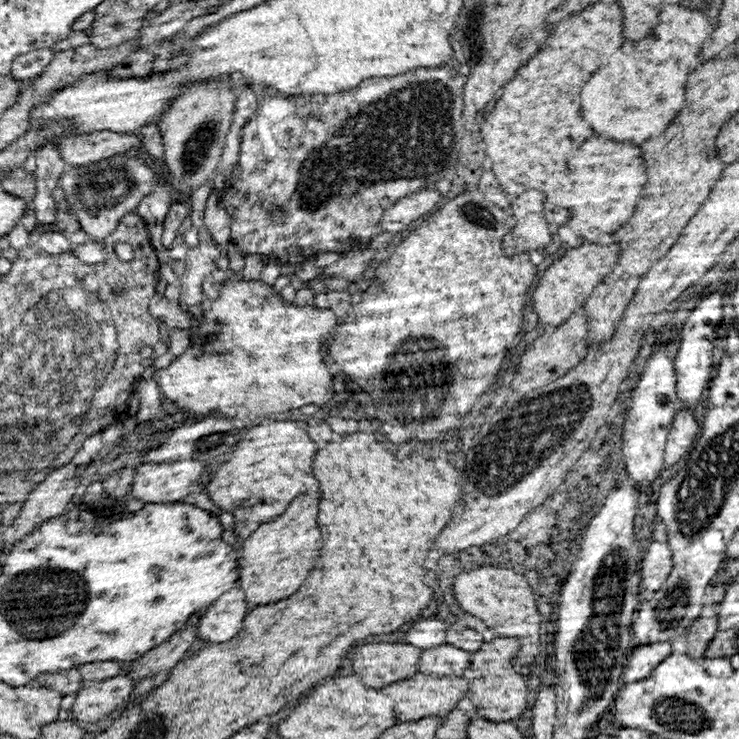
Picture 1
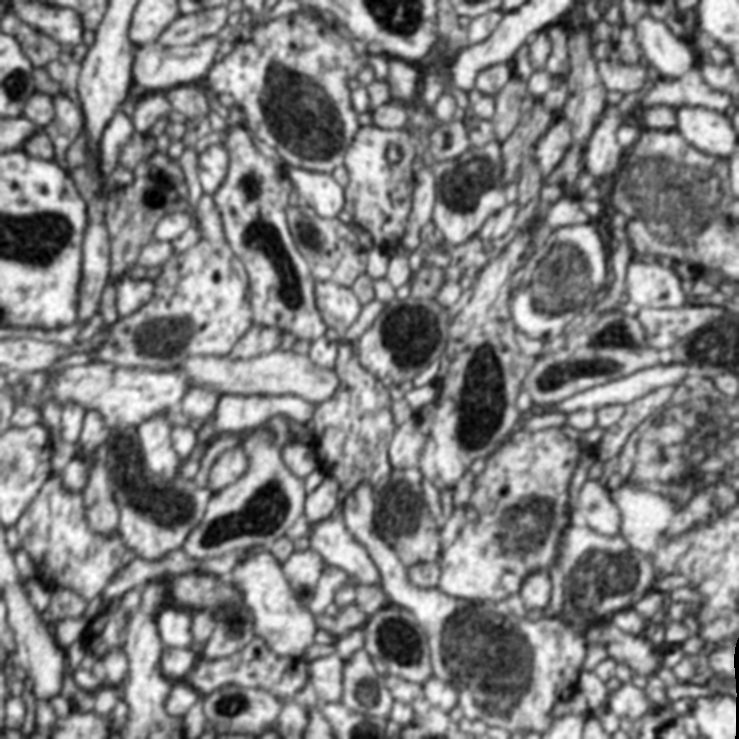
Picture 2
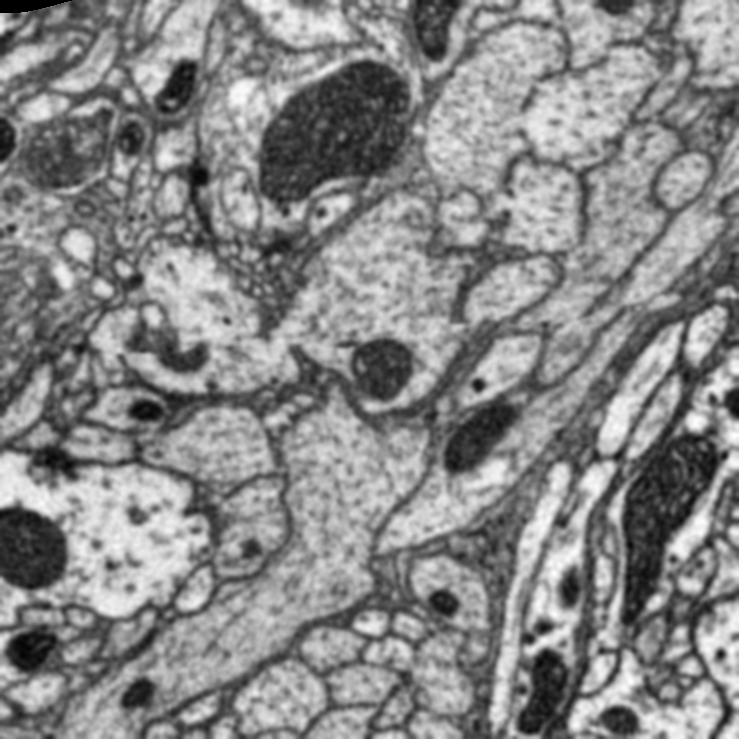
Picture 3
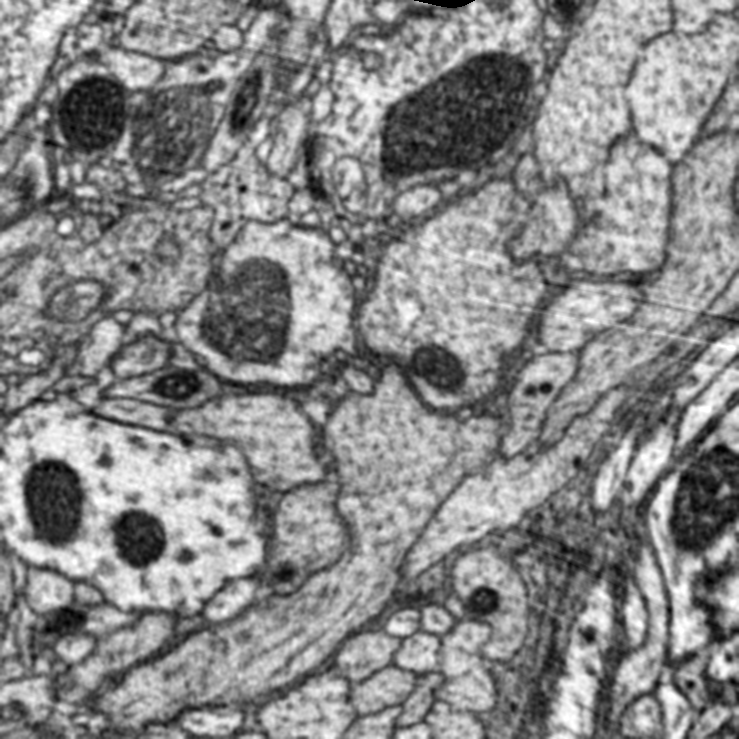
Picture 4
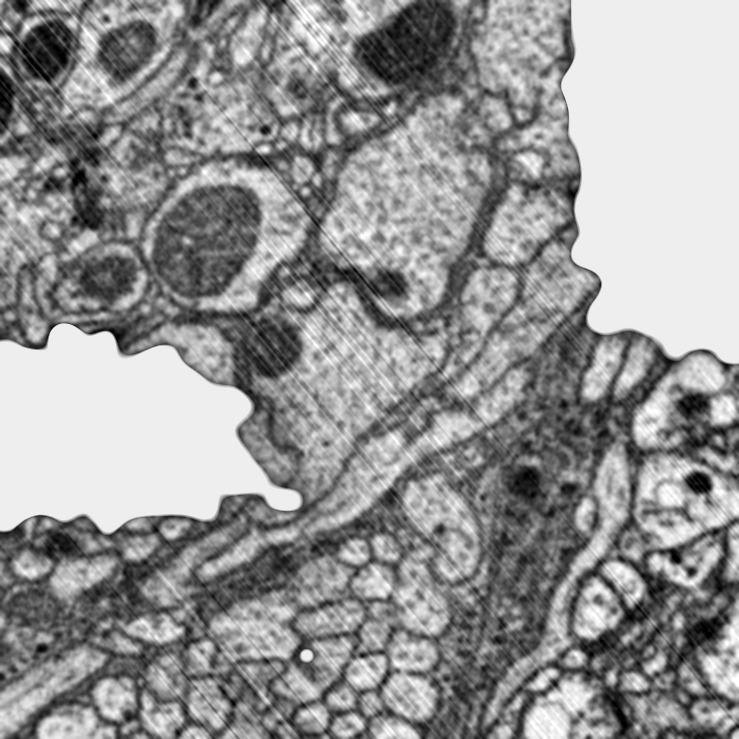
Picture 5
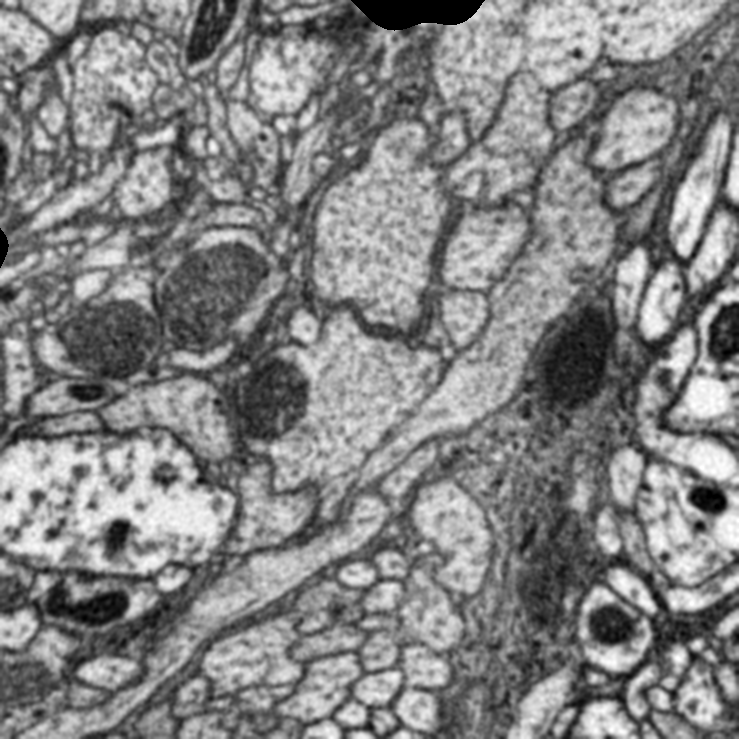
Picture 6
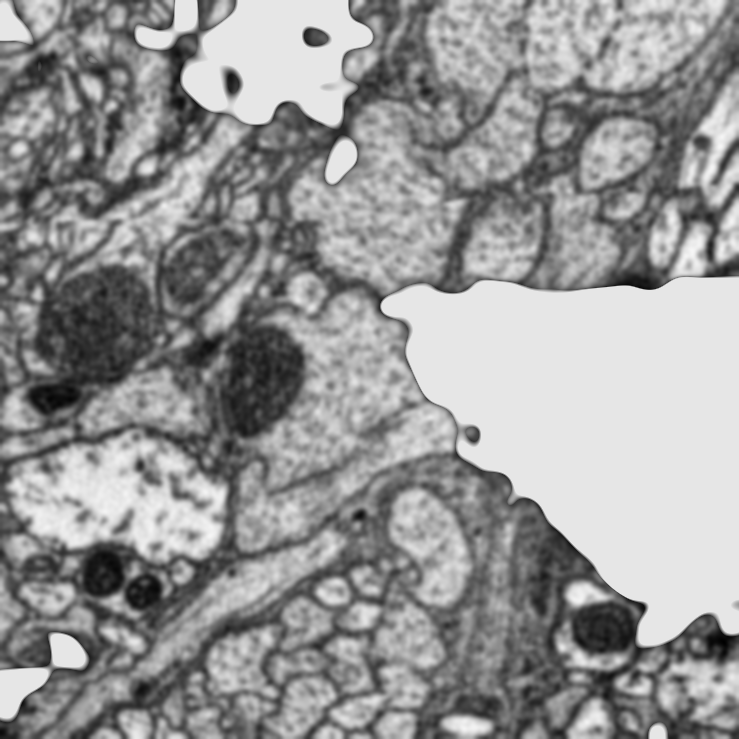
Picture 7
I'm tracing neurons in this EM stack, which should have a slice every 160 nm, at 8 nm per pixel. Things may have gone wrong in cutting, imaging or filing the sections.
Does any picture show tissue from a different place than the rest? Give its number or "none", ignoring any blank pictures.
2

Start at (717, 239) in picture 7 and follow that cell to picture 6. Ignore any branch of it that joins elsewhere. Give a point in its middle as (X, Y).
(722, 236)

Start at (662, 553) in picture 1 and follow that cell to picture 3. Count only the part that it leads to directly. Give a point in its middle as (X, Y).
(602, 576)

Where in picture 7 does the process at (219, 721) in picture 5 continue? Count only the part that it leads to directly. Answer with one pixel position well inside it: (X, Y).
(205, 728)

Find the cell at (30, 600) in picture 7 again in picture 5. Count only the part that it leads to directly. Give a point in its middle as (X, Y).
(28, 565)

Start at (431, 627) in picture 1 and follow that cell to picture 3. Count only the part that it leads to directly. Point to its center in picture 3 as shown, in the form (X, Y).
(374, 623)

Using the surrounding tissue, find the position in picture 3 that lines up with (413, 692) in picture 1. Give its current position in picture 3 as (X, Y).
(366, 681)

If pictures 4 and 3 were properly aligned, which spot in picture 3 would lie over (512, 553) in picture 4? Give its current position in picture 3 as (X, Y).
(455, 553)

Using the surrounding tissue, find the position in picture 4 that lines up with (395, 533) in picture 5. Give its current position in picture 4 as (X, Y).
(433, 601)

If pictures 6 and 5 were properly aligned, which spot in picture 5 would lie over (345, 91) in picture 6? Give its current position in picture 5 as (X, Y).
(374, 39)

